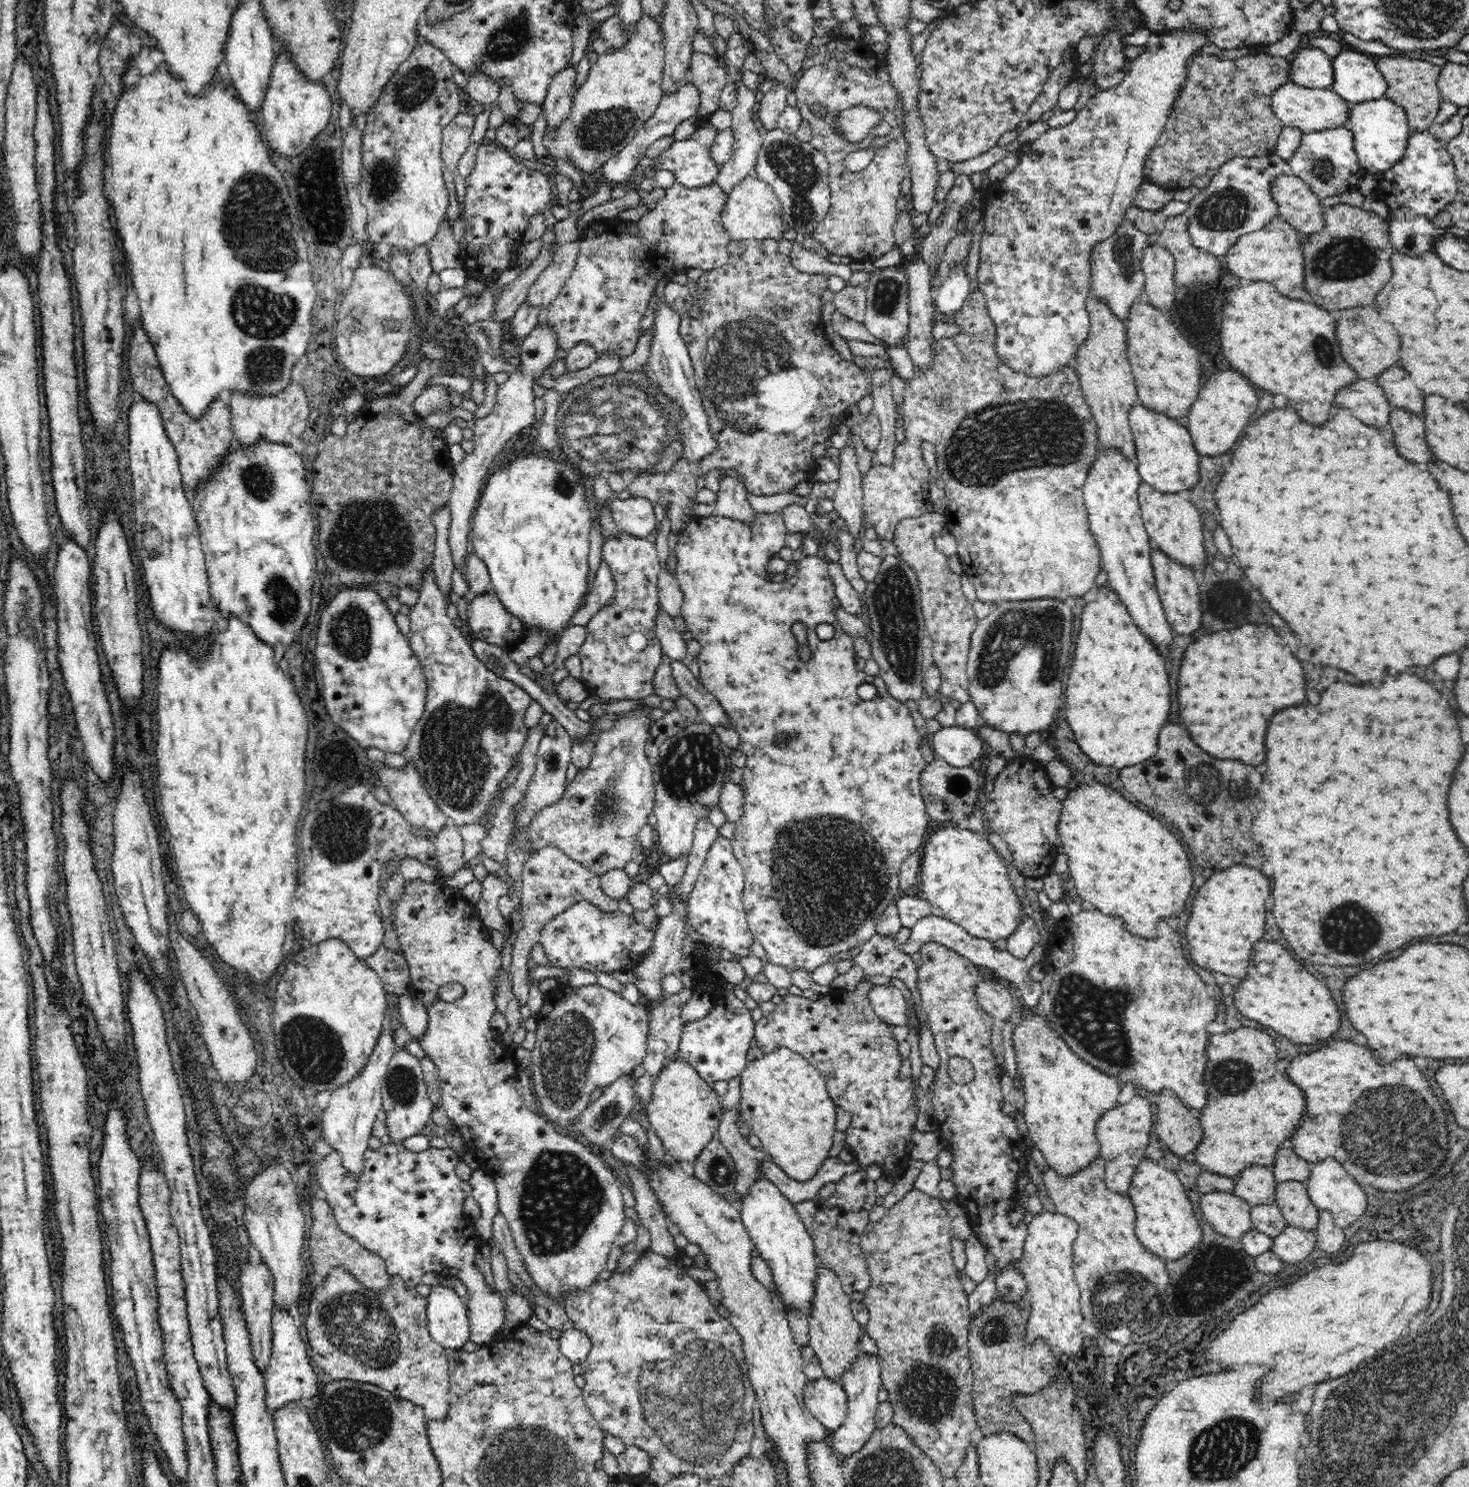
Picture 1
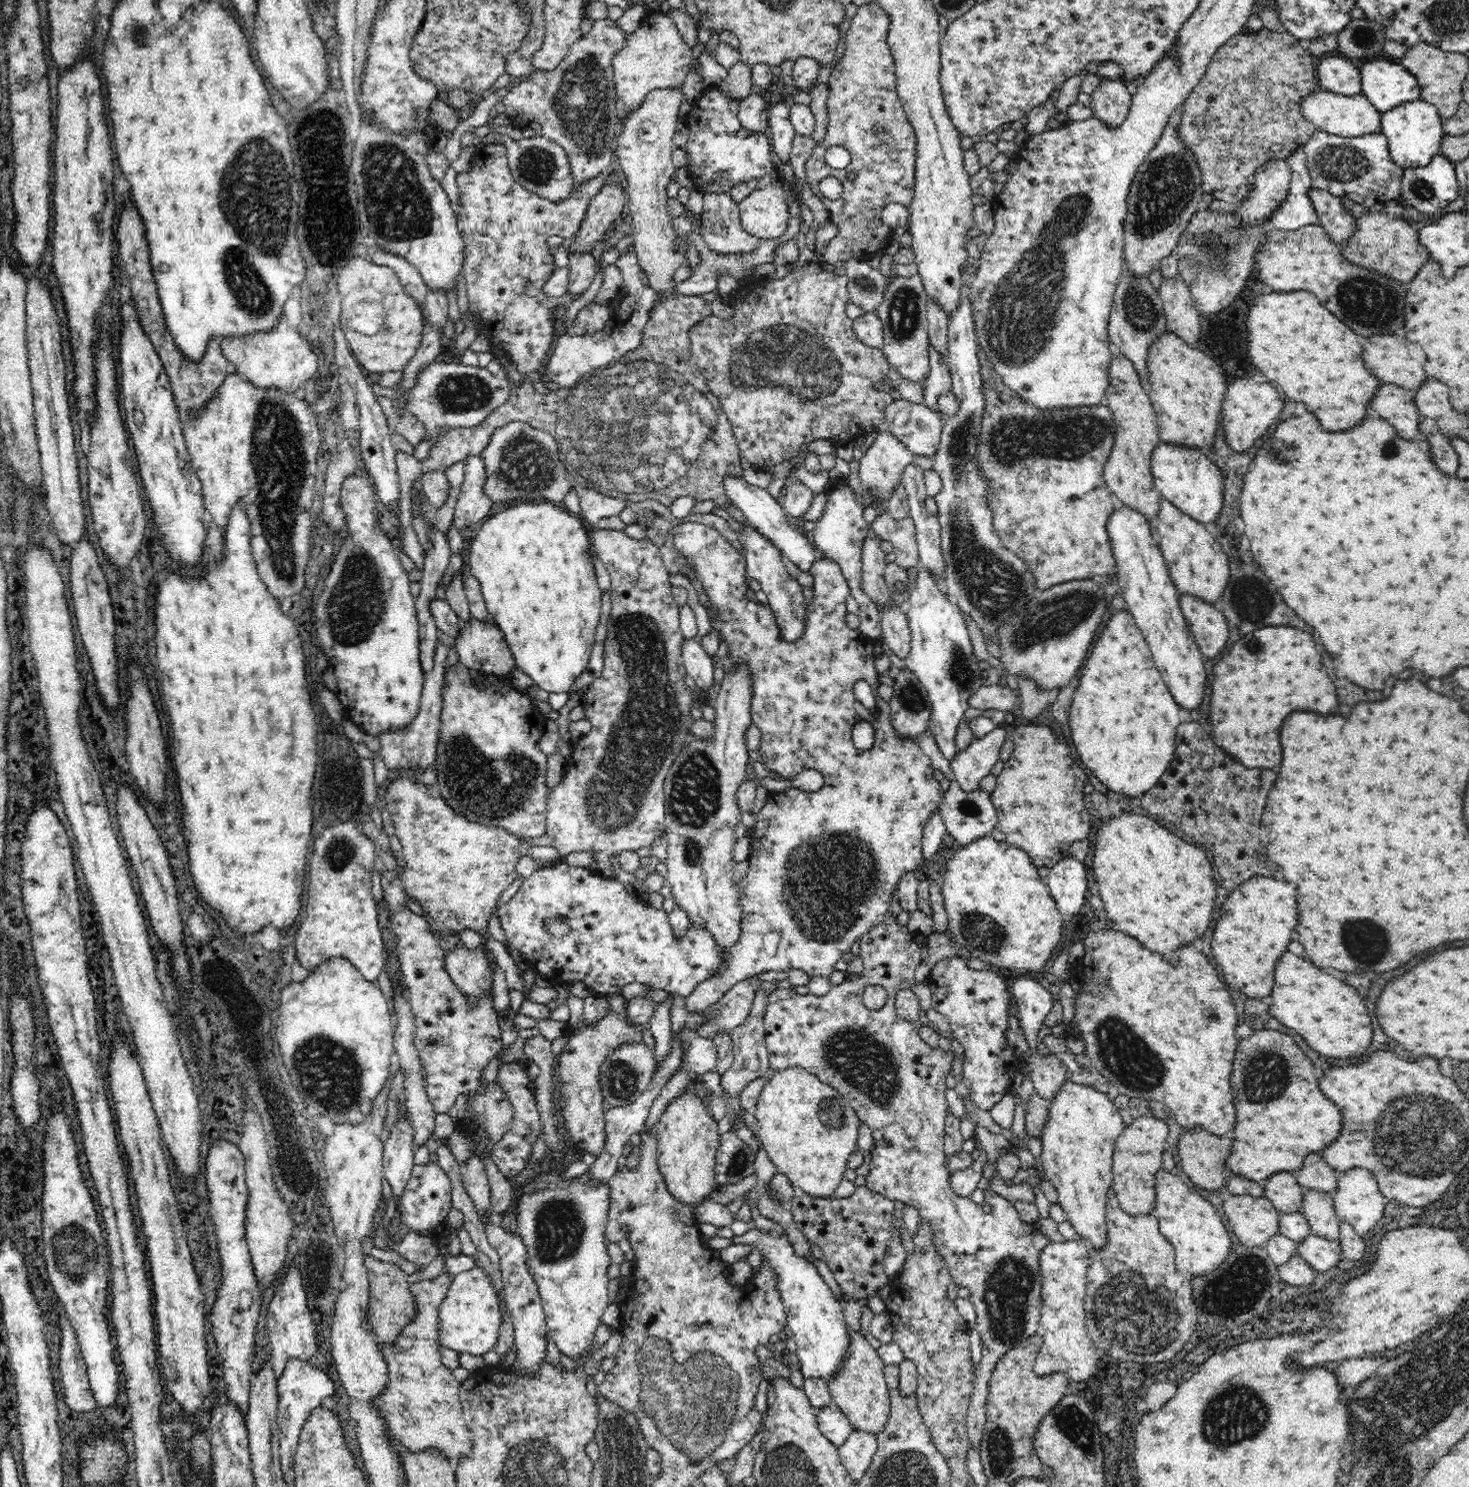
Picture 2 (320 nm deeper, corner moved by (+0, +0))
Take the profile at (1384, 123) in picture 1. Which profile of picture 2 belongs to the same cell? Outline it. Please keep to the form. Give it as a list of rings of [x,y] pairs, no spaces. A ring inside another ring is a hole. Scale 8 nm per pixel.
[[[1422,99],[1394,106],[1379,116],[1379,132],[1386,137],[1387,152],[1392,161],[1405,169],[1426,166],[1434,155],[1440,153],[1445,136],[1442,124],[1438,109]]]

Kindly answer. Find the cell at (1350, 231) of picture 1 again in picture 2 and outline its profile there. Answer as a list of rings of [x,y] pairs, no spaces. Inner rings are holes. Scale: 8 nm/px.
[[[1389,200],[1381,208],[1371,210],[1365,215],[1357,217],[1354,234],[1341,246],[1343,258],[1346,261],[1350,261],[1351,265],[1358,266],[1360,269],[1366,269],[1368,273],[1378,273],[1379,276],[1390,277],[1390,280],[1398,282],[1410,282],[1410,278],[1414,278],[1424,262],[1428,262],[1430,253],[1418,242],[1418,228],[1412,227],[1403,219],[1403,216],[1404,205],[1402,201]]]

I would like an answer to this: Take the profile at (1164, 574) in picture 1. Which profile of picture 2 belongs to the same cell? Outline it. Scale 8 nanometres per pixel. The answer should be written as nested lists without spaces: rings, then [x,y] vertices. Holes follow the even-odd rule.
[[[1183,592],[1179,595],[1179,605],[1186,617],[1193,640],[1200,646],[1200,652],[1206,658],[1216,658],[1226,648],[1226,618],[1220,614],[1216,604],[1206,602],[1196,595]]]

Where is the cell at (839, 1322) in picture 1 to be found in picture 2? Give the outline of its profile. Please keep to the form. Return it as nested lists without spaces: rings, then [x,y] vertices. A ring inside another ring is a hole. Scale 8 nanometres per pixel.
[[[847,1328],[847,1350],[841,1358],[837,1371],[827,1380],[828,1390],[833,1402],[849,1418],[855,1429],[869,1431],[877,1437],[886,1426],[890,1410],[890,1395],[885,1381],[885,1363],[864,1338],[864,1335]]]

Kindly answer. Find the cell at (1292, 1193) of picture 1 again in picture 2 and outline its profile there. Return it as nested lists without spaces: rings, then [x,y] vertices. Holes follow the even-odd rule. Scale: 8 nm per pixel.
[[[1306,1190],[1301,1212],[1311,1227],[1311,1235],[1338,1241],[1341,1220],[1334,1212],[1334,1199],[1330,1193]]]

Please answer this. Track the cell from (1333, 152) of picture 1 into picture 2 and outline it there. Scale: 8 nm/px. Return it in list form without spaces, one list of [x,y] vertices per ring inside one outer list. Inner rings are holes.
[[[1315,130],[1303,143],[1312,186],[1327,190],[1335,197],[1350,198],[1364,205],[1369,211],[1381,208],[1387,201],[1397,201],[1400,196],[1404,167],[1397,165],[1387,152],[1386,137],[1382,133],[1364,134],[1356,138],[1344,138]]]

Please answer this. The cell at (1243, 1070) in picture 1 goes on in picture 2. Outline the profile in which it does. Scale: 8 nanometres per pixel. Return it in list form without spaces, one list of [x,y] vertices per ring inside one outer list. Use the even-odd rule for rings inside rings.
[[[1256,1030],[1248,1038],[1240,1039],[1238,1042],[1238,1050],[1236,1050],[1236,1060],[1234,1060],[1234,1070],[1232,1070],[1232,1094],[1234,1094],[1234,1104],[1236,1104],[1236,1130],[1231,1134],[1230,1154],[1227,1155],[1225,1166],[1229,1172],[1235,1176],[1242,1177],[1250,1181],[1265,1182],[1272,1175],[1286,1172],[1298,1172],[1304,1165],[1304,1158],[1308,1154],[1321,1152],[1322,1146],[1326,1147],[1326,1142],[1330,1142],[1330,1138],[1334,1138],[1334,1134],[1338,1134],[1338,1126],[1342,1126],[1342,1114],[1338,1114],[1338,1108],[1322,1094],[1322,1090],[1318,1090],[1318,1078],[1314,1074],[1314,1064],[1310,1062],[1310,1058],[1296,1046],[1294,1038],[1287,1034],[1282,1034],[1275,1030]]]

